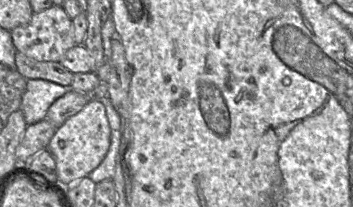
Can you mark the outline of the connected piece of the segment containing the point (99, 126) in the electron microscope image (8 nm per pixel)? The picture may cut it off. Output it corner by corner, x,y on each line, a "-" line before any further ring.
89,101
80,112
57,128
47,146
56,163
58,182
68,187
87,177
103,161
110,139
111,130
104,104
100,101

